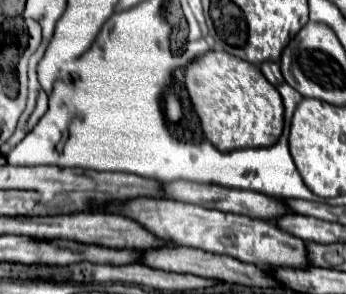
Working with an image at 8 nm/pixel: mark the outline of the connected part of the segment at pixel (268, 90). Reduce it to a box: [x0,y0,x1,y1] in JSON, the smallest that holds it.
[185,50,285,152]

